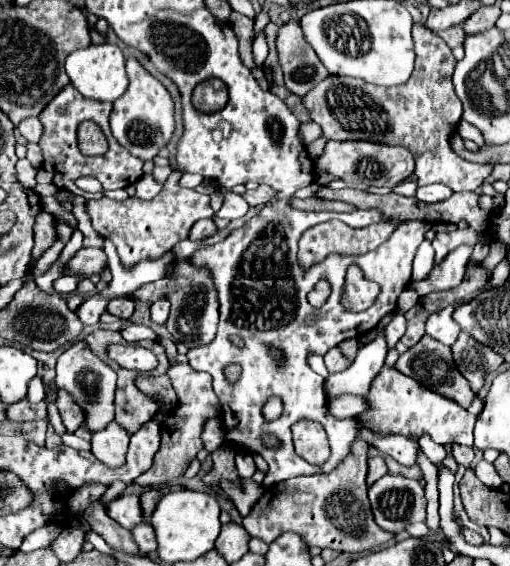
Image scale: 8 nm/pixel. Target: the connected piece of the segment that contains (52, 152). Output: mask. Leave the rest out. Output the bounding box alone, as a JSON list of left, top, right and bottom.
[39,84,143,200]

